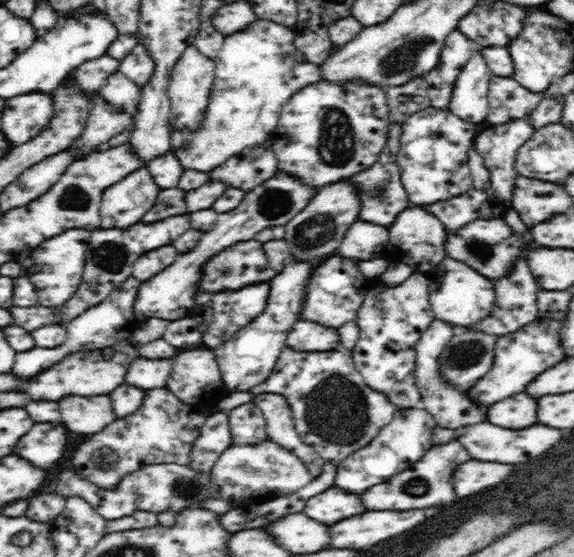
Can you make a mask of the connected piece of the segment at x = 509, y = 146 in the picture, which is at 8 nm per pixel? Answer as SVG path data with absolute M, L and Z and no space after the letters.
M527 116L520 120L508 121L508 124L485 125L473 140L476 152L484 157L484 164L488 165L488 170L492 169L490 179L492 179L492 189L496 191L496 197L500 197L506 203L512 201L512 191L514 191L514 183L518 177L518 173L514 171L516 153L532 137L533 133L534 129L529 124L529 116Z

